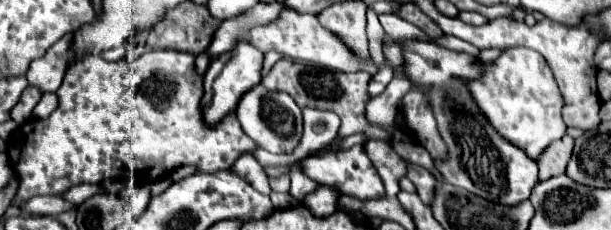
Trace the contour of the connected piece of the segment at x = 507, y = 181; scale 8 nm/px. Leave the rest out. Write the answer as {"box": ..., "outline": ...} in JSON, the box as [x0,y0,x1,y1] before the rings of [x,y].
{"box":[396,39,538,205],"outline":[[[412,39],[396,43],[402,47],[404,75],[412,85],[424,89],[438,123],[438,131],[448,147],[448,157],[434,161],[442,179],[502,205],[518,205],[518,201],[528,199],[532,187],[538,183],[536,161],[532,161],[520,147],[504,139],[488,123],[468,89],[470,81],[482,77],[484,65],[468,53],[440,47],[434,41]]]}

